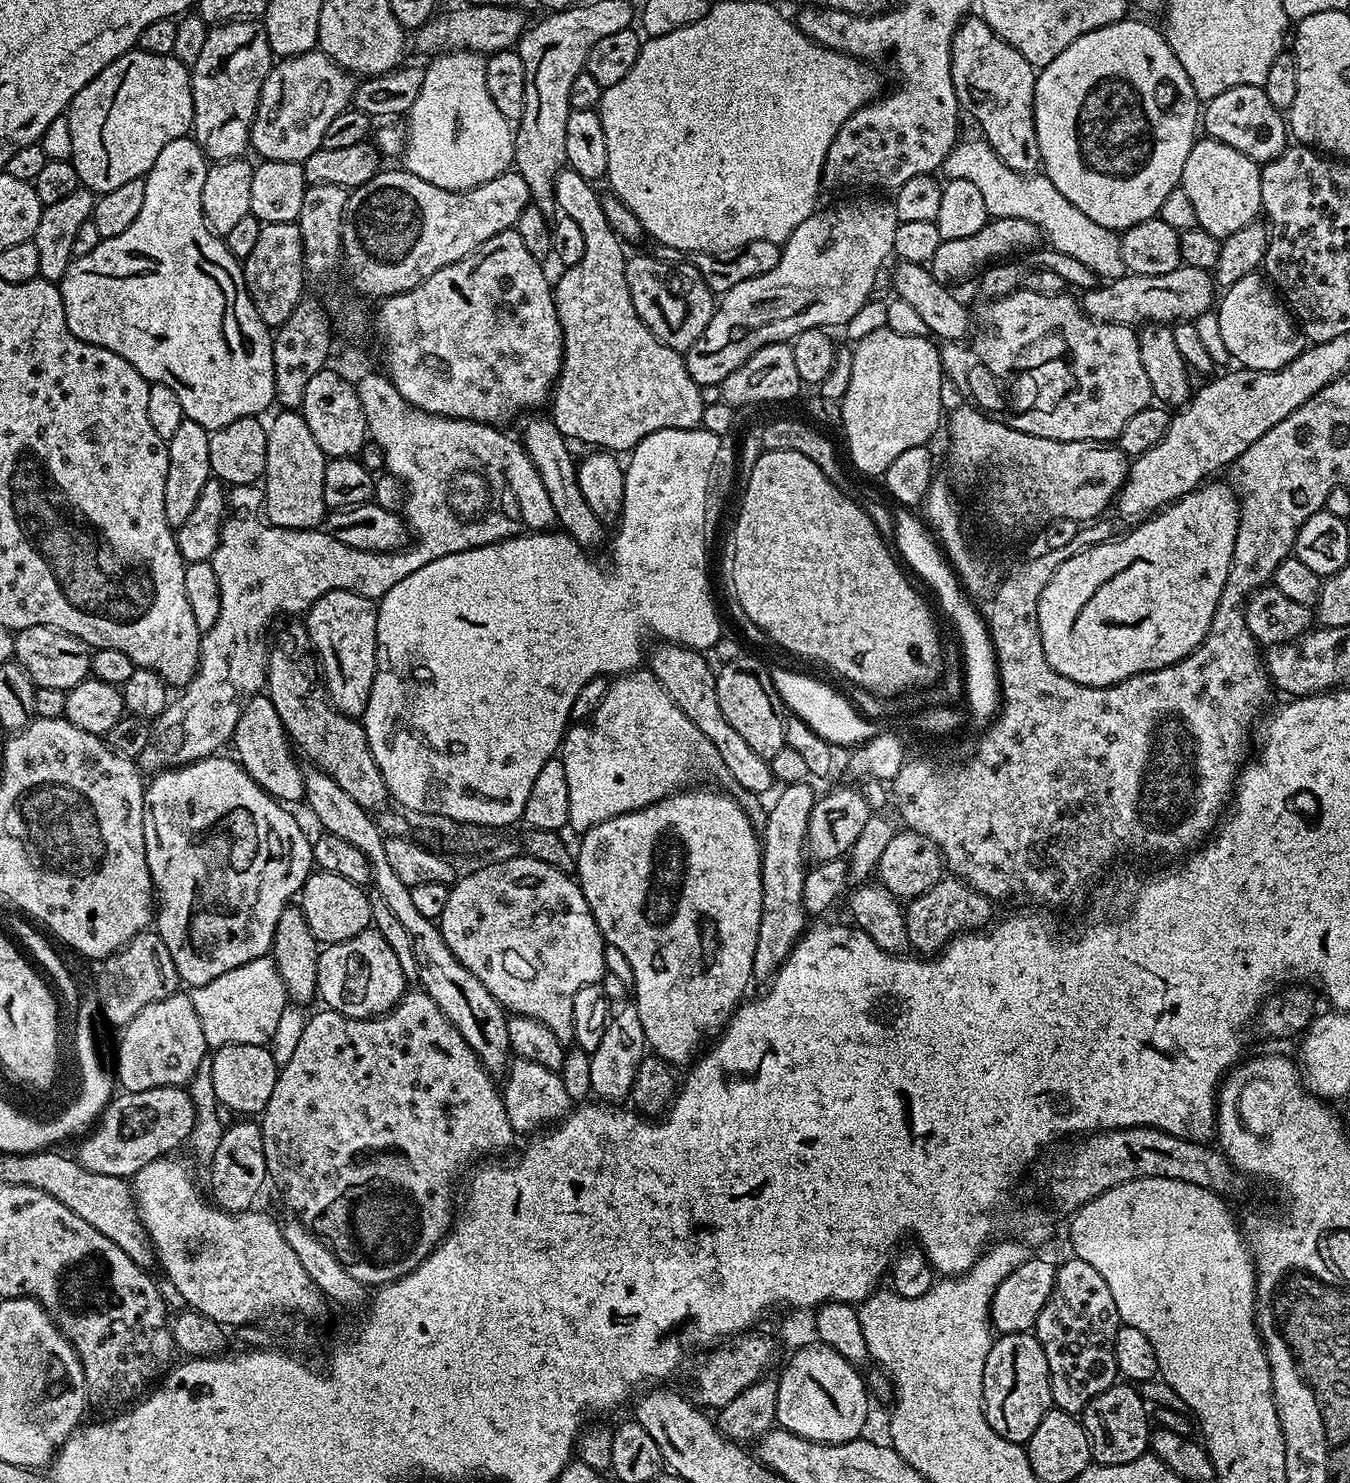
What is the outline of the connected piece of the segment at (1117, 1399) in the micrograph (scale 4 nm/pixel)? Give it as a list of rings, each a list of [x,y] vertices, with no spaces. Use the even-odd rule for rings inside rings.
[[[1117,1382],[1102,1394],[1098,1394],[1082,1413],[1082,1423],[1092,1451],[1092,1459],[1097,1464],[1118,1466],[1126,1462],[1134,1462],[1145,1455],[1150,1448],[1150,1412],[1146,1401],[1140,1397],[1139,1391],[1131,1383]]]

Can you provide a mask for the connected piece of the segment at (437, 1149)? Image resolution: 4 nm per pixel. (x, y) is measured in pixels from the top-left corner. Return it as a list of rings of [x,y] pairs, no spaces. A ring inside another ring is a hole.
[[[423,990],[405,991],[400,997],[398,1003],[392,1007],[391,1012],[385,1012],[379,1018],[369,1018],[366,1020],[355,1020],[352,1016],[343,1016],[341,1012],[333,1012],[331,1010],[323,1010],[324,1012],[316,1012],[307,1017],[304,1021],[304,1029],[302,1030],[302,1038],[298,1042],[298,1046],[294,1050],[294,1054],[290,1058],[290,1062],[279,1065],[276,1073],[276,1081],[274,1082],[274,1090],[270,1093],[270,1102],[266,1102],[262,1115],[259,1117],[258,1123],[262,1130],[262,1150],[266,1154],[266,1166],[268,1167],[268,1180],[276,1183],[276,1188],[280,1191],[282,1199],[288,1203],[288,1208],[295,1219],[301,1220],[305,1228],[309,1232],[320,1239],[324,1245],[331,1250],[334,1258],[338,1258],[338,1262],[346,1270],[346,1274],[350,1274],[350,1278],[358,1278],[358,1282],[365,1286],[383,1286],[401,1280],[406,1274],[410,1274],[416,1267],[423,1262],[424,1259],[435,1250],[445,1236],[448,1234],[449,1228],[452,1227],[454,1219],[454,1204],[452,1208],[452,1176],[456,1176],[463,1170],[467,1164],[475,1165],[483,1152],[492,1152],[495,1148],[508,1148],[512,1144],[512,1139],[517,1139],[518,1133],[510,1126],[510,1117],[506,1115],[506,1106],[501,1089],[498,1087],[497,1081],[488,1075],[488,1071],[482,1066],[482,1062],[474,1054],[474,1050],[470,1050],[470,1046],[466,1042],[466,1038],[462,1038],[462,1034],[458,1034],[458,1030],[450,1022],[450,1018],[446,1018],[446,1014],[442,1014],[442,1010],[438,1010],[438,1002],[434,1002],[434,998],[430,998],[430,994],[426,994]]]

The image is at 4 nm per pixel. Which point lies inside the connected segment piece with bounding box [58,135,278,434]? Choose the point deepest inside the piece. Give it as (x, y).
(167, 294)

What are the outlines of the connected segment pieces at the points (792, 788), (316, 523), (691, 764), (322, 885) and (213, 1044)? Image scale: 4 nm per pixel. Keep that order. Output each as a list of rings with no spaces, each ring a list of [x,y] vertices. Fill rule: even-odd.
[[[811,783],[785,784],[779,790],[780,797],[767,809],[762,825],[762,922],[758,924],[758,946],[754,946],[753,981],[771,981],[776,971],[786,962],[788,955],[806,931],[806,913],[803,908],[803,882],[806,873],[806,845],[808,843],[808,827],[810,814],[818,799],[812,793]]]
[[[280,410],[277,413],[272,424],[267,425],[266,466],[262,477],[263,515],[275,528],[319,529],[326,520],[322,490],[326,463],[324,451],[318,442],[314,442],[314,434],[310,434],[310,426],[306,426],[299,411]]]
[[[633,670],[615,677],[609,683],[601,705],[594,710],[590,719],[587,722],[573,723],[565,731],[562,759],[566,770],[566,786],[570,790],[570,814],[568,815],[567,827],[569,829],[573,828],[577,834],[588,832],[594,826],[598,826],[615,816],[621,816],[627,812],[650,806],[659,800],[665,800],[667,796],[674,796],[678,792],[685,791],[697,782],[708,782],[704,781],[708,779],[725,781],[729,779],[728,771],[722,762],[722,758],[718,755],[718,750],[714,750],[714,742],[710,742],[710,738],[706,738],[706,734],[702,734],[702,730],[698,730],[698,726],[694,726],[694,722],[690,722],[690,718],[686,718],[686,714],[682,714],[682,710],[678,710],[674,698],[670,698],[670,694],[666,694],[666,690],[660,684],[658,677],[653,676],[651,671],[648,670]]]
[[[316,870],[306,878],[298,893],[298,907],[306,918],[306,926],[310,926],[310,934],[324,946],[346,942],[367,932],[372,923],[368,892],[361,885],[346,882],[346,878],[329,872]]]
[[[271,955],[259,956],[234,970],[226,970],[226,974],[218,974],[214,982],[197,984],[190,995],[194,1014],[198,1014],[198,1022],[202,1022],[202,1034],[212,1050],[222,1046],[267,1045],[282,1010],[290,1004],[288,991]]]

